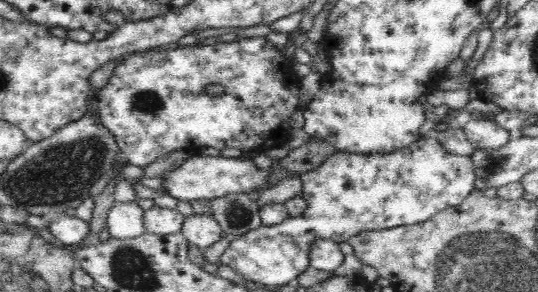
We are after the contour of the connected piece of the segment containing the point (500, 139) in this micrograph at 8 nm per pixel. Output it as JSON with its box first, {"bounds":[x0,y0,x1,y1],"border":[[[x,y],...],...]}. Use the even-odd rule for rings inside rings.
{"bounds":[463,119,514,150],"border":[[[471,119],[465,124],[463,130],[475,150],[499,150],[514,136],[499,127],[495,120]]]}

